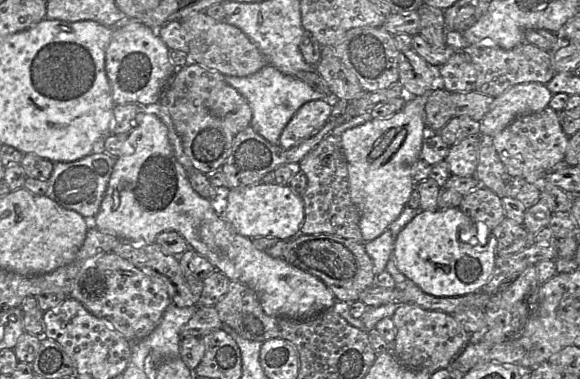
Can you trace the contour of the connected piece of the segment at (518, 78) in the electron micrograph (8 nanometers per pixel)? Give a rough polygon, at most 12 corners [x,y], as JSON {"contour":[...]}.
{"contour":[[487,38],[459,51],[477,68],[474,91],[493,98],[518,84],[547,84],[552,51],[505,50]]}

